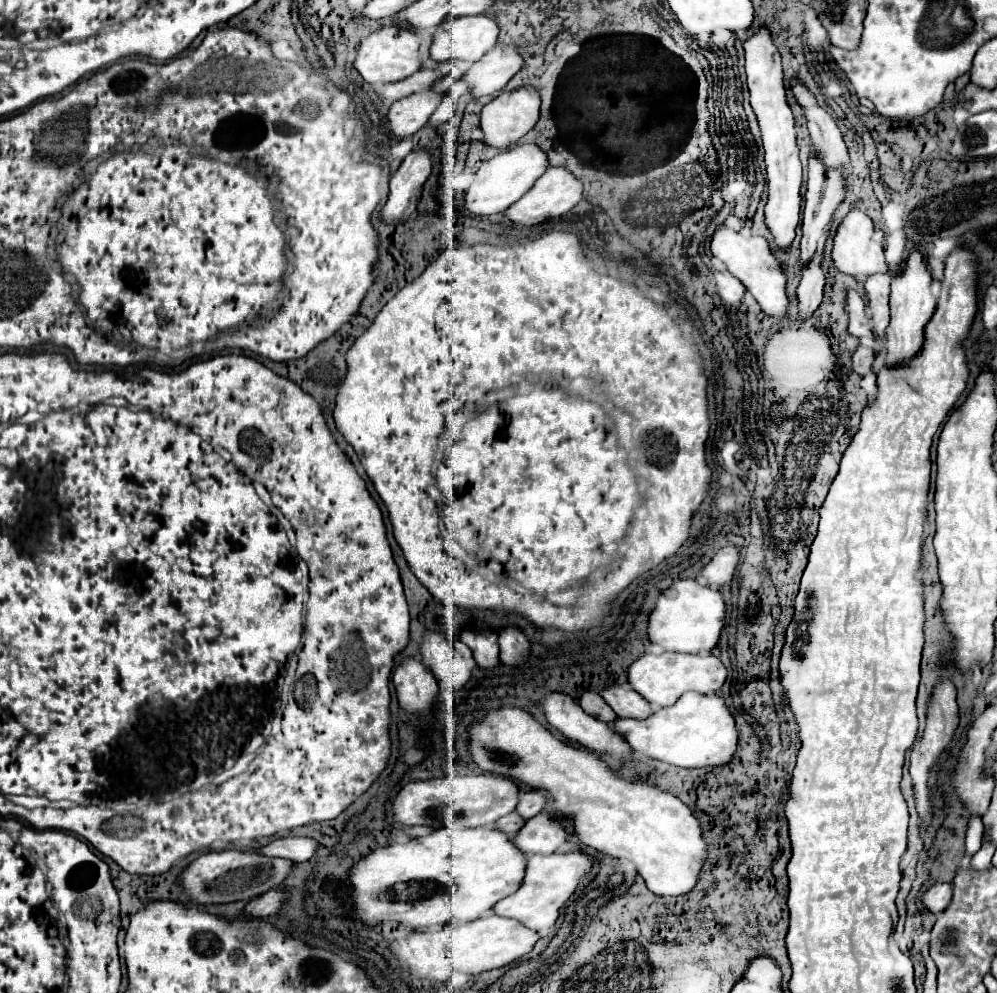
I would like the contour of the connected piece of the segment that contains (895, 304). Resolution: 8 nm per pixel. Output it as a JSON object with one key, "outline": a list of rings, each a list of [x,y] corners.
{"outline":[[[912,249],[904,261],[902,271],[898,271],[892,279],[892,295],[890,295],[890,313],[892,321],[886,329],[888,335],[888,359],[886,365],[894,365],[900,361],[906,361],[920,353],[922,341],[924,341],[924,327],[930,321],[936,299],[932,295],[932,275],[924,263],[924,255],[918,249]]]}

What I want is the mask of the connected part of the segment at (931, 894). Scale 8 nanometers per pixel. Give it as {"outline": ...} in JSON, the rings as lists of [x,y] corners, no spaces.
{"outline":[[[936,883],[922,895],[924,907],[934,915],[942,913],[948,907],[950,899],[952,899],[952,885],[950,883]]]}

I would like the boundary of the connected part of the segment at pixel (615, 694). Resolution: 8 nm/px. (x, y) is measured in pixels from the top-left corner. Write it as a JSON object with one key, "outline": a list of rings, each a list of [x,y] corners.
{"outline":[[[606,687],[600,695],[616,711],[618,717],[646,719],[648,715],[652,715],[652,705],[640,693],[636,693],[634,689]]]}

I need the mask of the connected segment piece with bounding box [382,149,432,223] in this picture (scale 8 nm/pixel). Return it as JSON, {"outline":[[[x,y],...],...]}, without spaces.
{"outline":[[[416,149],[406,155],[394,177],[390,179],[390,195],[382,209],[386,223],[406,221],[422,195],[422,185],[432,173],[432,159],[428,149]]]}

